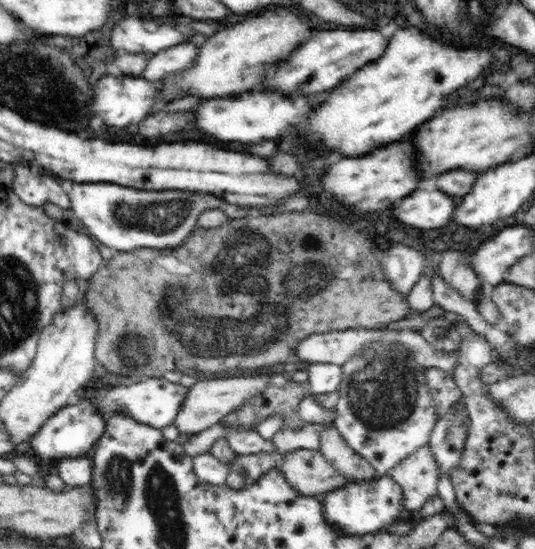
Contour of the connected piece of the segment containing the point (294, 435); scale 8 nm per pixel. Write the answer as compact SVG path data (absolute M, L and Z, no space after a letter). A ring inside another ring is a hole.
M306 424L301 428L283 427L277 431L271 441L275 445L276 451L285 455L295 449L313 449L321 448L321 424Z

